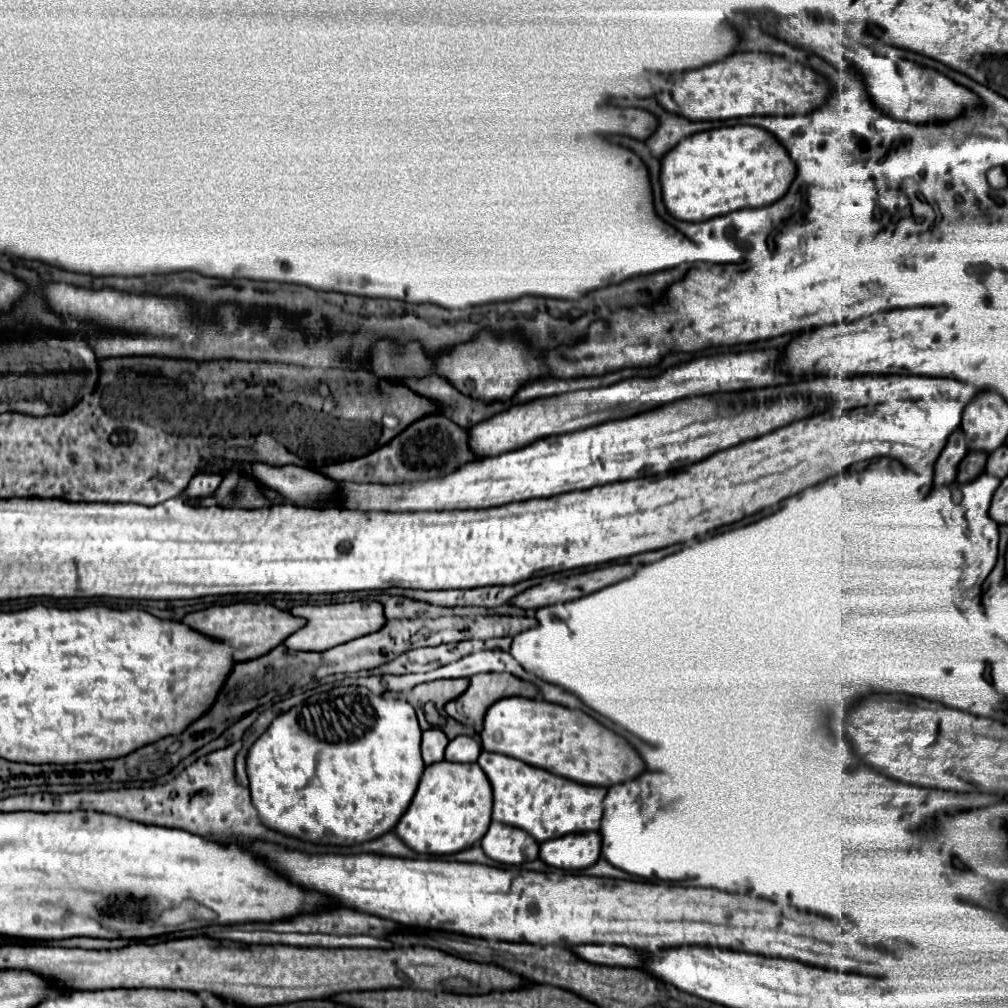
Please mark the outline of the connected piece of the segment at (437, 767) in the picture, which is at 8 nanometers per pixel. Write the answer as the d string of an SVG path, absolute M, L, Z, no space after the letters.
M441 760L425 768L419 788L395 826L397 836L419 854L455 854L471 848L485 836L491 824L491 784L479 764L457 764Z

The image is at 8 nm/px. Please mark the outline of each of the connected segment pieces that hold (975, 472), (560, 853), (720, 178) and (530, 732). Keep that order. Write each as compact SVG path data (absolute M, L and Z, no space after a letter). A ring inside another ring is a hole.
M969 452L959 464L957 482L965 484L965 482L971 482L977 476L981 476L983 470L985 470L985 462L987 462L987 454L985 452Z
M569 834L541 844L539 858L549 866L563 870L583 870L601 856L601 834Z
M727 126L699 132L681 140L661 164L663 202L667 210L687 222L703 222L741 208L761 208L777 202L797 174L795 162L779 140L759 126Z
M507 698L493 704L485 716L485 728L481 732L481 746L487 752L499 752L513 756L531 766L539 766L551 774L569 778L579 784L613 786L625 780L633 780L645 772L645 762L637 750L619 734L605 728L601 722L581 710L567 708L567 732L565 708L545 700Z

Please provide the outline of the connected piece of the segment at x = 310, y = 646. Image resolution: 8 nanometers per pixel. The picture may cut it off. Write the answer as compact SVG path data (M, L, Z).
M357 600L349 604L325 604L325 606L305 604L305 606L295 606L291 614L307 618L307 624L285 640L285 646L291 650L317 650L317 652L329 650L359 636L377 632L377 628L381 628L387 622L381 604L375 600Z

